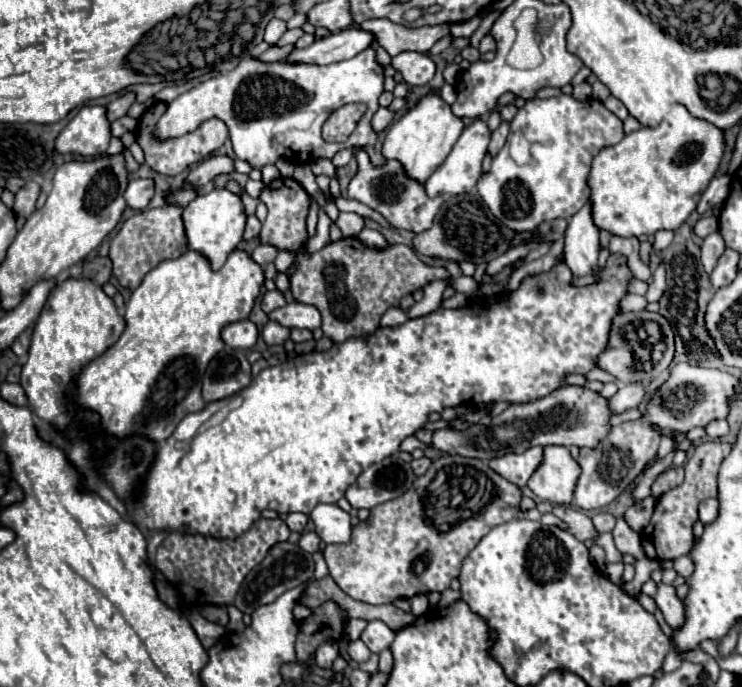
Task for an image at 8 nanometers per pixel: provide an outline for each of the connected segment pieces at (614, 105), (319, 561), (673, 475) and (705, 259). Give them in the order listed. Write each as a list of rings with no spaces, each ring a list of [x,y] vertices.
[[[612,95],[604,101],[604,105],[606,105],[614,115],[618,115],[622,121],[630,115],[630,113],[628,113],[628,109],[624,107],[624,103],[622,103],[622,101],[618,101],[618,99],[616,99],[616,97],[612,97]]]
[[[316,551],[316,553],[314,553],[314,577],[312,577],[312,581],[314,581],[314,579],[322,579],[322,577],[326,577],[326,575],[328,575],[328,567],[326,567],[326,563],[324,563],[324,559],[322,559],[322,553]]]
[[[672,467],[672,469],[668,469],[668,471],[664,471],[662,475],[656,477],[656,481],[652,485],[652,495],[658,499],[668,489],[678,487],[682,481],[684,481],[684,469],[682,467]]]
[[[712,233],[704,239],[702,243],[702,265],[704,265],[704,271],[706,273],[712,273],[720,255],[724,253],[726,245],[724,245],[724,239],[718,235],[718,233]]]

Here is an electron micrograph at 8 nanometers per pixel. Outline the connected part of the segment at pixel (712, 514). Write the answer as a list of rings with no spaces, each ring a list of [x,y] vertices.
[[[704,499],[700,503],[700,521],[702,525],[712,523],[718,517],[718,501],[716,499]]]

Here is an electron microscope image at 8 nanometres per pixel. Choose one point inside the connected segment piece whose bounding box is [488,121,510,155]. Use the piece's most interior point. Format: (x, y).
(499, 136)

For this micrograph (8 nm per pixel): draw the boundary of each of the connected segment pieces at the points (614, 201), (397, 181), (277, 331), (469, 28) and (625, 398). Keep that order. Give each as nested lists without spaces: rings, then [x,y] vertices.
[[[674,105],[660,125],[640,127],[594,157],[588,179],[594,223],[620,237],[652,237],[660,229],[678,229],[696,209],[724,149],[722,129],[690,115],[684,105]]]
[[[358,151],[356,155],[358,163],[358,171],[352,177],[352,181],[348,183],[348,197],[356,199],[368,207],[372,207],[374,211],[378,211],[380,215],[384,215],[384,219],[398,229],[408,229],[412,233],[420,233],[432,227],[434,215],[438,213],[440,205],[442,205],[442,195],[438,197],[428,197],[426,189],[422,183],[410,179],[404,173],[404,167],[400,161],[392,159],[386,161],[382,167],[376,167],[370,163],[370,157],[366,151]]]
[[[270,321],[264,329],[262,329],[262,337],[268,345],[282,345],[288,337],[290,337],[290,329],[282,327],[276,321]]]
[[[480,12],[467,21],[451,24],[450,33],[453,39],[460,37],[469,38],[477,30],[484,16],[485,13]]]
[[[628,383],[628,385],[620,385],[618,393],[614,397],[608,399],[610,403],[610,411],[616,415],[616,413],[622,413],[622,411],[628,411],[632,407],[638,407],[642,403],[646,395],[646,383]]]

